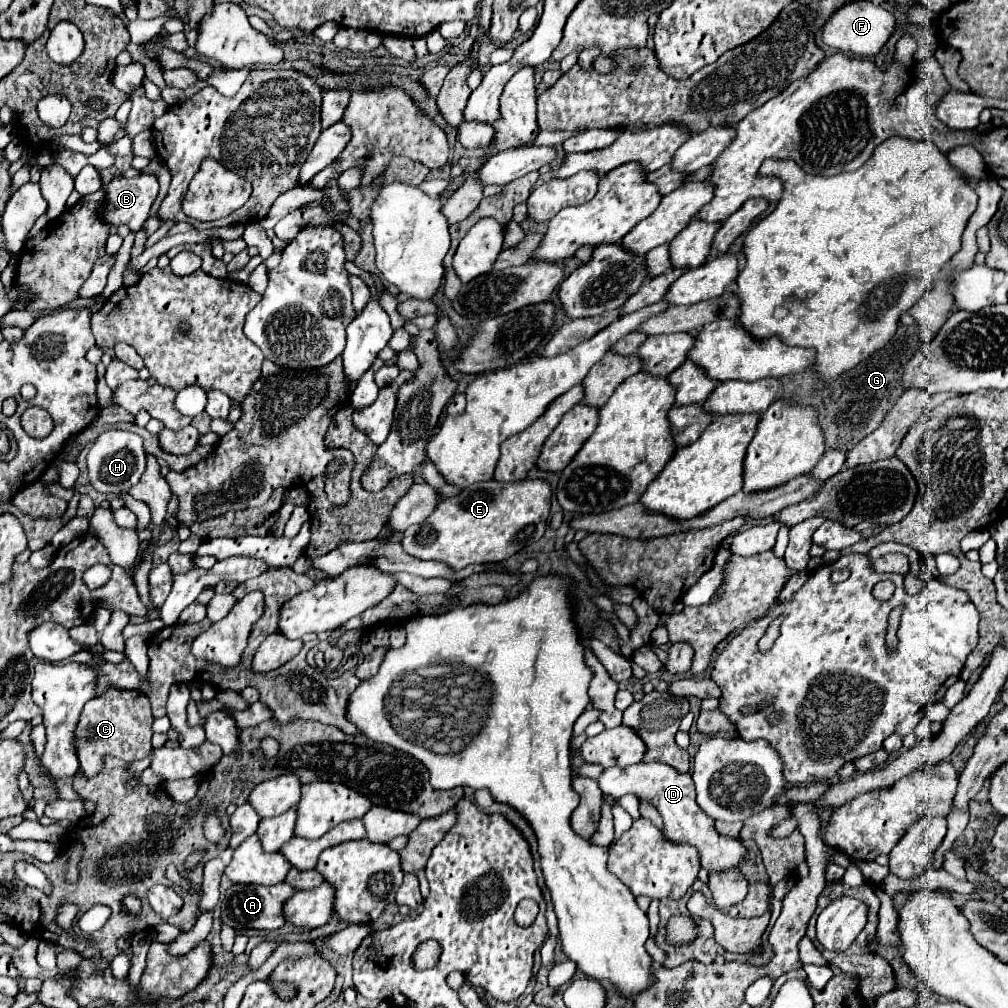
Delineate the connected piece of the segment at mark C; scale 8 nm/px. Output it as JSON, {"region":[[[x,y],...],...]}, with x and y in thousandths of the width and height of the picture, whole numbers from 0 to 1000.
{"region":[[[115,682],[103,684],[99,691],[93,691],[85,697],[75,717],[73,739],[79,753],[79,765],[85,771],[97,769],[107,749],[117,751],[125,757],[133,753],[143,753],[151,743],[151,737],[149,737],[151,715],[153,711],[149,705],[149,693],[141,686],[135,686],[135,684],[127,686],[127,684],[115,684]]]}

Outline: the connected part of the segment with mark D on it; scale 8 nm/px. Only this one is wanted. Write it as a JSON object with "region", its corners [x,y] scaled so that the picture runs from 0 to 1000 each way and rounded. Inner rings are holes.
{"region":[[[629,757],[625,761],[605,761],[599,763],[599,767],[593,773],[595,783],[613,793],[621,787],[629,787],[633,793],[643,795],[647,801],[651,801],[651,805],[657,809],[659,814],[659,822],[657,828],[665,834],[665,836],[683,836],[687,840],[692,842],[696,860],[704,866],[704,864],[720,864],[720,862],[728,862],[732,860],[738,852],[742,852],[742,842],[738,840],[738,836],[732,830],[722,830],[710,824],[708,814],[698,809],[698,805],[690,799],[688,795],[688,777],[685,773],[685,767],[673,767],[669,765],[665,759],[661,757]]]}

